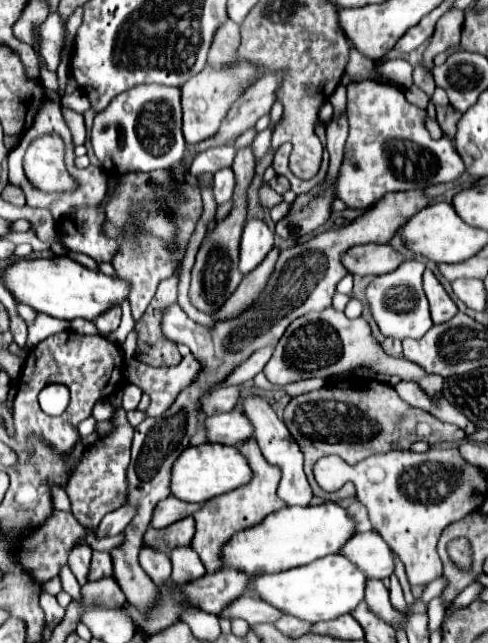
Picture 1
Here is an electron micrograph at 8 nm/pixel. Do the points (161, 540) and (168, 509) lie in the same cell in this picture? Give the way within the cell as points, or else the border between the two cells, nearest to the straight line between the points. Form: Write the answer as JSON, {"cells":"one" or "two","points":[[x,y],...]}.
{"cells":"two","points":[[151,525],[157,529],[167,528],[170,524],[179,522],[185,517],[192,515]]}

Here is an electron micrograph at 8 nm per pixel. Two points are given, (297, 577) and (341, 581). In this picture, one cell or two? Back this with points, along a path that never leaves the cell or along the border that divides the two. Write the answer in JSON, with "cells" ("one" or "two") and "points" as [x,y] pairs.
{"cells":"one","points":[[319,581]]}

